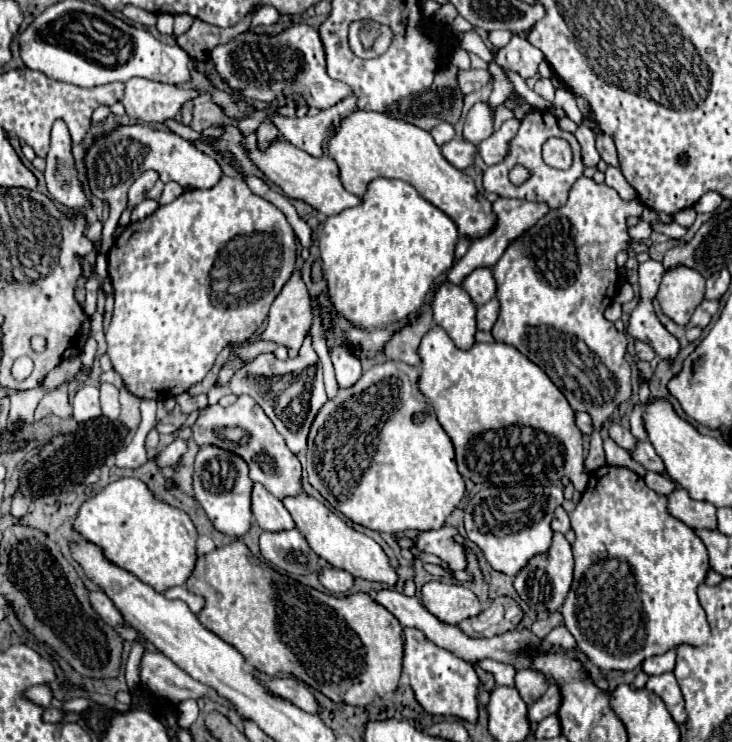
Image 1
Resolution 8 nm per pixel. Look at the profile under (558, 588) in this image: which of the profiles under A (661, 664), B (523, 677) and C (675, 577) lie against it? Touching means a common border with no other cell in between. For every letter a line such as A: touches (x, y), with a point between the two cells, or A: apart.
A: apart
B: apart
C: touches (572, 576)

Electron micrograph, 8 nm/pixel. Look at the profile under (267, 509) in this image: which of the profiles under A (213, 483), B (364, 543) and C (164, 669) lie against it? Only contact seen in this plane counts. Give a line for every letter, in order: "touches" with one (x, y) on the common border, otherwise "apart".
A: touches (250, 503)
B: touches (289, 513)
C: apart

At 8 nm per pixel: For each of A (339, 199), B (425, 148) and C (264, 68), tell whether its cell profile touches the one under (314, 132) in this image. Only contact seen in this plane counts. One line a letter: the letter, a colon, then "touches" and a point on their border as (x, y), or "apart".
A: touches (301, 149)
B: touches (344, 115)
C: touches (336, 103)

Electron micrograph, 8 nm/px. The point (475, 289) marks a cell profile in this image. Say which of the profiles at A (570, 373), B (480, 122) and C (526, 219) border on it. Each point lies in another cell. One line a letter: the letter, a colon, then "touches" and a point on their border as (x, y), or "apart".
A: touches (494, 280)
B: apart
C: touches (472, 271)

